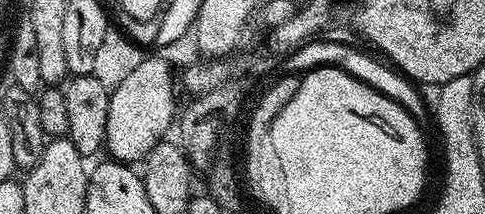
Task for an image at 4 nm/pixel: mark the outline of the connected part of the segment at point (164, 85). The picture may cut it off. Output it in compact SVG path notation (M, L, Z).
M149 56L144 57L142 62L137 66L137 68L133 69L133 72L129 73L129 76L125 77L125 80L121 80L116 86L111 90L111 103L109 104L109 120L107 121L107 141L105 143L105 150L114 161L116 162L125 162L128 164L136 164L135 162L142 163L144 159L146 159L147 154L152 150L152 148L157 145L157 143L164 141L168 137L167 129L172 126L177 118L177 110L175 114L175 86L177 90L177 78L171 75L171 66L166 62L163 58L149 58Z

